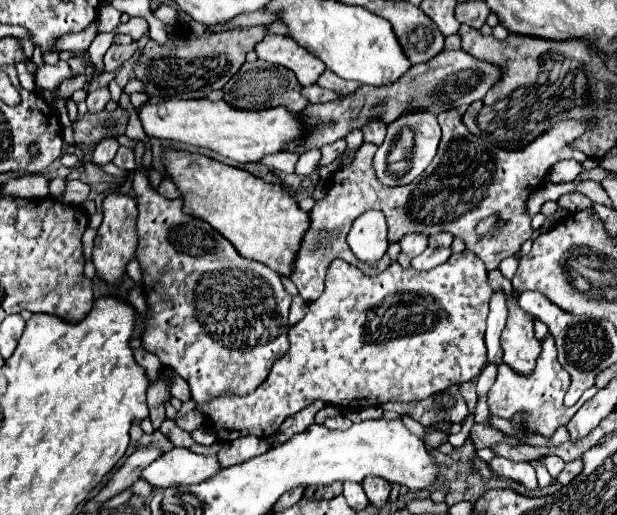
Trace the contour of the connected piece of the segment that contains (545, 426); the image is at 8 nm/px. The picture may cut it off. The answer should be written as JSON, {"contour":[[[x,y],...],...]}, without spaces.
{"contour":[[[547,335],[543,345],[541,345],[541,355],[537,359],[537,365],[531,373],[527,373],[527,375],[517,373],[505,363],[499,367],[497,381],[489,391],[489,411],[497,417],[503,417],[503,419],[509,419],[511,413],[521,411],[521,413],[525,413],[525,417],[529,417],[529,421],[533,421],[533,433],[549,437],[555,433],[557,427],[567,425],[569,419],[577,413],[577,409],[591,397],[591,389],[589,389],[589,395],[581,397],[573,407],[565,407],[563,397],[569,389],[569,383],[571,383],[569,373],[557,361],[555,341],[551,335]]]}

